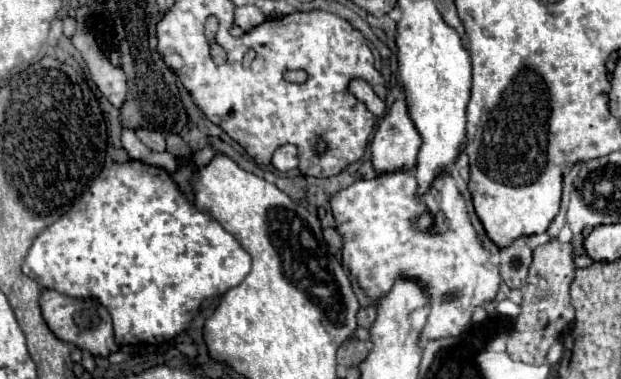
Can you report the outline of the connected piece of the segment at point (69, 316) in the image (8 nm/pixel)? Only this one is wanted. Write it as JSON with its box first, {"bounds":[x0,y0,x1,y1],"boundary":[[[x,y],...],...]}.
{"bounds":[40,289,118,357],"boundary":[[[44,289],[40,295],[40,307],[42,307],[42,315],[44,315],[48,327],[52,329],[52,333],[58,339],[62,339],[66,343],[74,343],[80,349],[90,351],[94,357],[106,357],[108,353],[118,351],[118,345],[114,341],[110,313],[98,299],[92,299],[92,297],[76,299],[76,297],[68,297],[68,295],[62,295],[52,289]]]}

